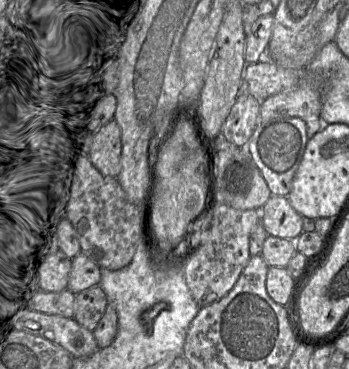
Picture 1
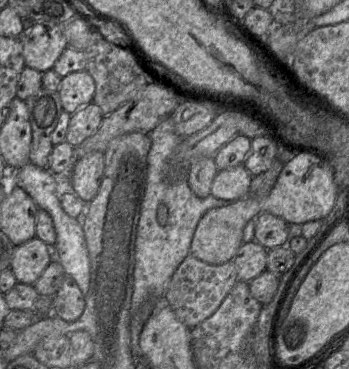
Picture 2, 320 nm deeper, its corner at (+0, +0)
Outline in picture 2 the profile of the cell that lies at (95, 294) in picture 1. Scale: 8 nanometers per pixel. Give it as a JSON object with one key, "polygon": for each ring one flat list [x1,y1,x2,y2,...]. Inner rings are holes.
{"polygon":[[65,276,58,292,51,298,51,313,66,322,74,322,86,306,84,294,71,276]]}

